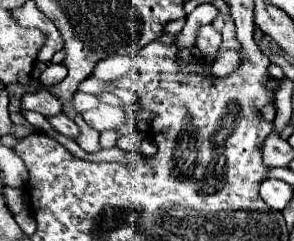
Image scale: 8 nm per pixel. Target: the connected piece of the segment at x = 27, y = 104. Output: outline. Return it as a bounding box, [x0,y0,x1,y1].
[21,88,61,118]

